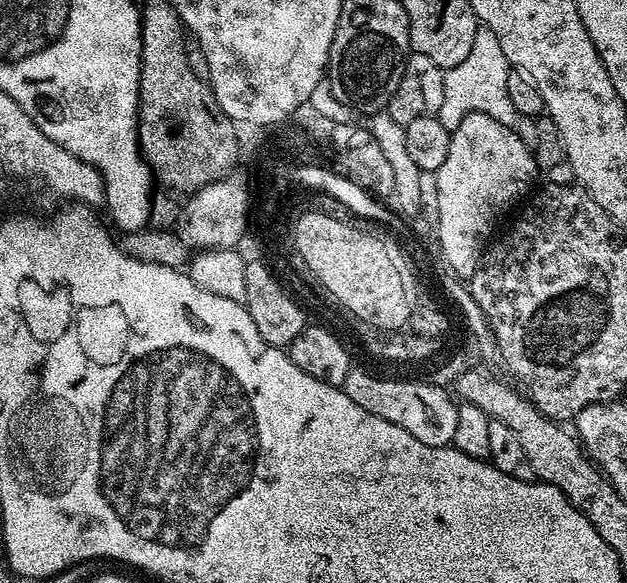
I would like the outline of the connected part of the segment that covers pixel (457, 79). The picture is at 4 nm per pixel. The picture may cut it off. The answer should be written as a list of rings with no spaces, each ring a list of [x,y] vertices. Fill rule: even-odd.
[[[480,26],[477,34],[473,34],[473,47],[469,49],[469,55],[466,56],[465,62],[457,62],[457,66],[443,72],[443,100],[437,109],[441,123],[454,130],[469,114],[480,112],[489,114],[489,118],[502,124],[518,125],[517,122],[520,123],[521,117],[509,98],[509,74],[512,70],[505,58],[505,50],[501,50],[501,42],[497,42],[497,34],[493,34],[493,30]]]

